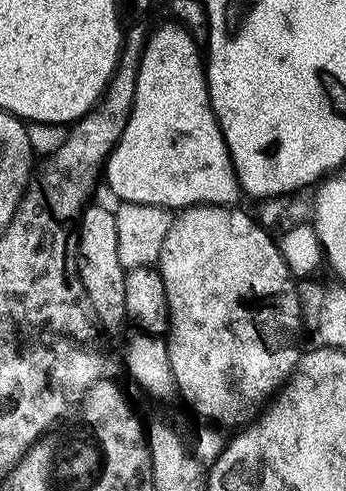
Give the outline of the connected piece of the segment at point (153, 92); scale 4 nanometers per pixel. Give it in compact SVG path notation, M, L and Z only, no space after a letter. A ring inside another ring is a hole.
M167 20L164 26L159 26L148 33L143 43L143 53L140 56L139 71L136 74L135 95L133 96L133 108L127 121L125 132L117 140L117 144L111 150L105 163L105 186L116 194L119 202L132 202L133 204L153 204L154 206L166 206L172 212L178 212L184 206L230 206L238 203L241 198L241 187L239 177L235 175L235 165L231 159L229 148L223 139L223 133L219 127L219 121L215 119L215 113L211 107L211 97L207 91L207 75L205 73L205 58L201 53L201 46L198 41L192 38L192 34L186 26L176 24Z

